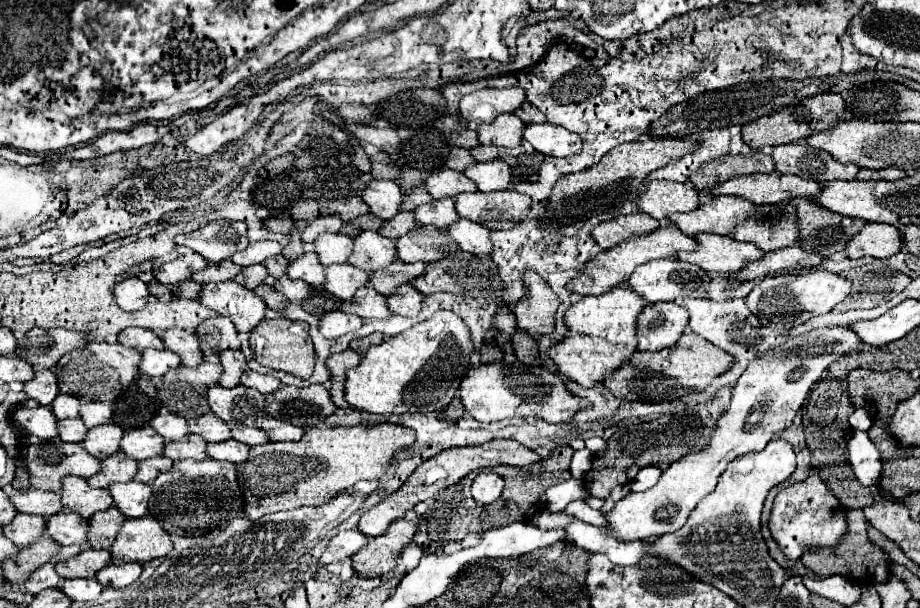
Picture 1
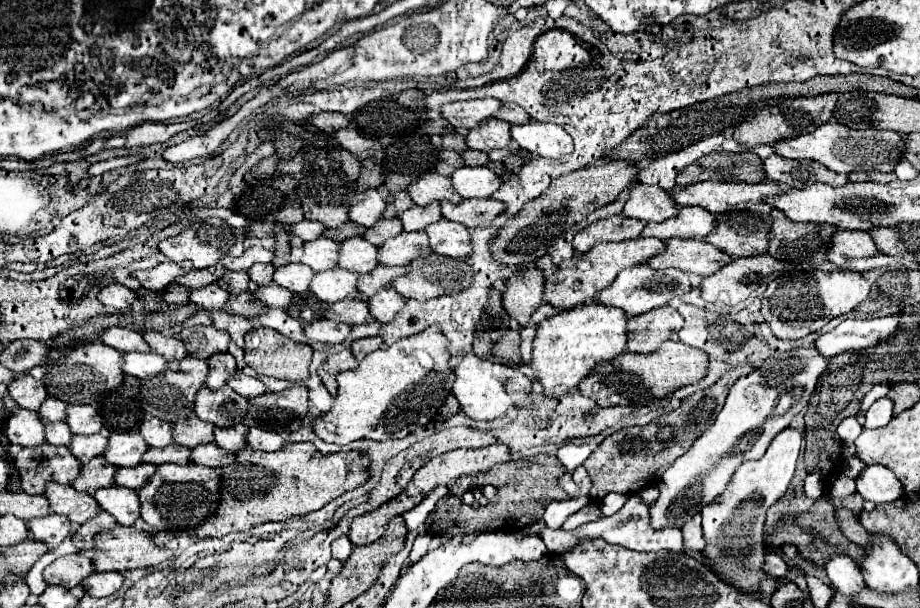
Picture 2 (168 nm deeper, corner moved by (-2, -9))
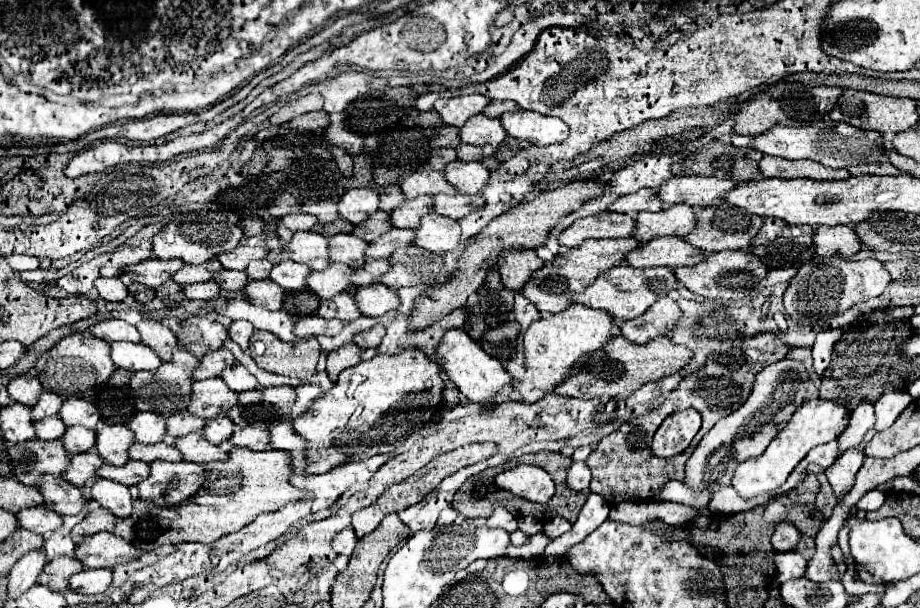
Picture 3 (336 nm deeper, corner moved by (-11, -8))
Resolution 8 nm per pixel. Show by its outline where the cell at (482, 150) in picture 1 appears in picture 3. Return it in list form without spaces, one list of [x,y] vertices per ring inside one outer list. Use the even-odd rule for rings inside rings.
[[[461,144],[461,146],[457,148],[457,154],[459,154],[459,160],[463,160],[463,162],[473,162],[473,160],[481,160],[481,158],[483,158],[483,148],[475,148],[475,146]]]

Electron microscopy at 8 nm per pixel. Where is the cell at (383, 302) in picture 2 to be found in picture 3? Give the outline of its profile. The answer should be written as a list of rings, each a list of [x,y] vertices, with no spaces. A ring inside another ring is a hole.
[[[375,282],[365,288],[355,290],[355,302],[365,316],[383,316],[399,306],[399,296],[391,288]]]

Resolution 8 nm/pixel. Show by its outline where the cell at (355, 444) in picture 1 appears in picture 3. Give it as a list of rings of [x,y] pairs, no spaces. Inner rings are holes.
[[[235,446],[229,452],[227,462],[211,462],[205,464],[207,482],[203,484],[203,494],[197,494],[191,502],[183,506],[147,506],[143,500],[135,500],[135,510],[129,518],[119,520],[113,534],[119,534],[135,548],[153,550],[163,544],[179,544],[179,542],[215,542],[217,538],[239,532],[259,514],[277,512],[289,502],[303,500],[307,490],[295,488],[289,484],[293,476],[291,452],[287,450],[263,450],[253,452],[247,448]]]

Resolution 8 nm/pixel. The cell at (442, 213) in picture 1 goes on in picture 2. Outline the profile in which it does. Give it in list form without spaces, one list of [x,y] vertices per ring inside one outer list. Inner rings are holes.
[[[430,203],[426,207],[414,205],[412,209],[402,211],[402,215],[398,215],[398,219],[402,221],[404,231],[424,231],[430,223],[442,219],[442,213],[440,213],[438,203]]]

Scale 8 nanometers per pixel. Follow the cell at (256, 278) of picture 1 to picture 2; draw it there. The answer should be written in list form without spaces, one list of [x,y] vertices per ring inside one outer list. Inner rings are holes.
[[[226,271],[224,279],[222,279],[222,289],[230,291],[230,295],[238,295],[242,291],[248,291],[248,283],[250,283],[250,277],[246,273]]]

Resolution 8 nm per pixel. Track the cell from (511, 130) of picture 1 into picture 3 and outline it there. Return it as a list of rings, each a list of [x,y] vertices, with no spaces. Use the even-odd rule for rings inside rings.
[[[479,114],[475,118],[469,118],[465,126],[461,128],[461,140],[465,144],[473,146],[499,146],[507,138],[507,130],[503,128],[499,118],[489,118],[485,114]]]

